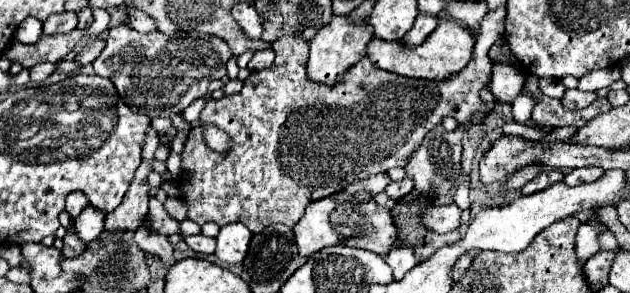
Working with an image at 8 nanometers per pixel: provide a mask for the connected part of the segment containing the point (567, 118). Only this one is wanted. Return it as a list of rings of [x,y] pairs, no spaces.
[[[528,76],[526,78],[524,94],[528,94],[530,98],[536,100],[534,112],[532,112],[532,122],[534,122],[534,126],[544,128],[544,130],[554,130],[554,128],[560,128],[560,126],[582,128],[594,116],[612,110],[610,102],[606,98],[596,98],[588,108],[570,112],[570,110],[564,108],[564,104],[558,98],[548,98],[548,96],[544,96],[540,92],[536,76]]]

